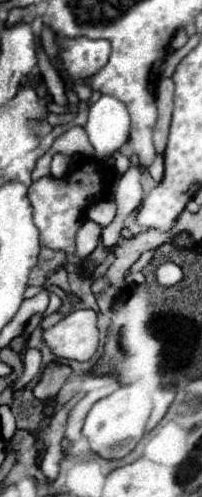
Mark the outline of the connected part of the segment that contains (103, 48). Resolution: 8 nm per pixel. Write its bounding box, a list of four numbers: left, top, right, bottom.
[59,37,111,83]

